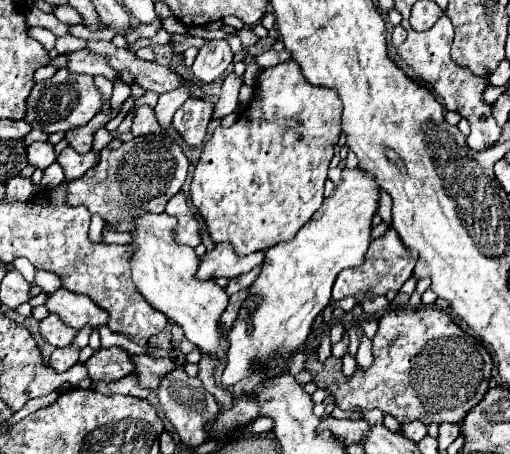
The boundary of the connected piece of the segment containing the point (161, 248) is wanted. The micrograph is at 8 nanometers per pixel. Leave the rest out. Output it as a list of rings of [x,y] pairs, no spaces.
[[[143,214],[137,218],[133,230],[133,246],[137,246],[137,252],[131,260],[133,282],[153,308],[183,328],[189,342],[193,342],[203,354],[217,358],[215,384],[223,388],[221,374],[225,368],[229,340],[219,318],[227,308],[229,296],[221,286],[215,284],[215,280],[197,280],[195,272],[199,268],[199,256],[191,246],[181,246],[175,240],[175,224],[177,220],[169,214]]]

